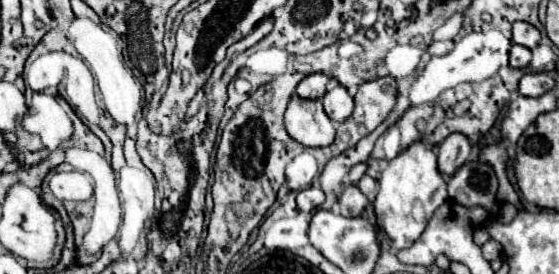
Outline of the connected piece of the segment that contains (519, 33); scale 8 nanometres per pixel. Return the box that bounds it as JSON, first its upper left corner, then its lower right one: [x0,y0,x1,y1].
[512,22,540,50]

